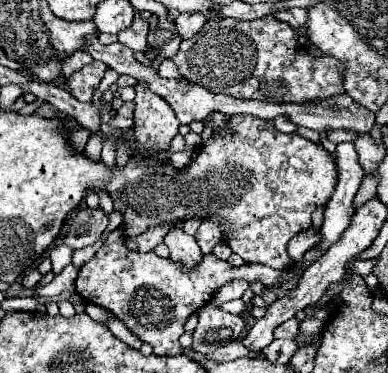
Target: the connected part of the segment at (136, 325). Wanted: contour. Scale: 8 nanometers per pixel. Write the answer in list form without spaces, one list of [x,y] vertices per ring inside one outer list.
[[[113,230],[99,252],[79,270],[75,280],[75,292],[83,296],[83,300],[103,306],[113,312],[141,342],[153,346],[153,354],[157,356],[179,356],[183,348],[179,344],[179,336],[185,332],[183,324],[191,314],[203,308],[223,284],[243,278],[249,284],[261,282],[263,286],[275,286],[299,278],[303,272],[303,264],[295,264],[291,270],[275,270],[263,264],[243,264],[241,268],[231,268],[225,260],[215,258],[213,254],[205,256],[197,270],[185,272],[175,266],[171,260],[163,260],[155,256],[155,252],[137,254],[125,248],[125,238],[117,230]]]

